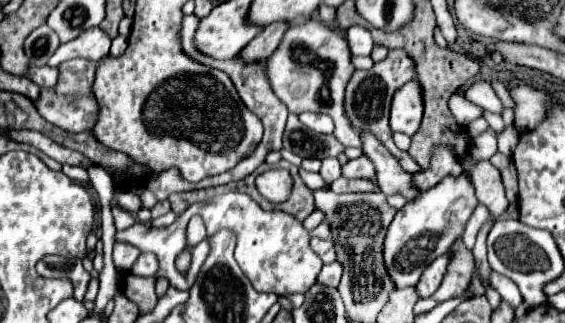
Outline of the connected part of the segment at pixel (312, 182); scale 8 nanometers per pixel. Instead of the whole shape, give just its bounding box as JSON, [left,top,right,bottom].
[300,168,328,190]

